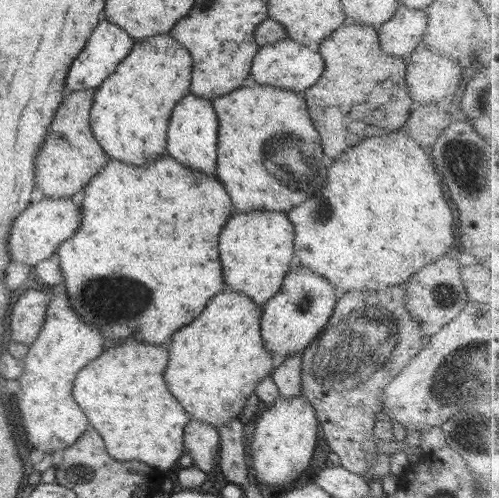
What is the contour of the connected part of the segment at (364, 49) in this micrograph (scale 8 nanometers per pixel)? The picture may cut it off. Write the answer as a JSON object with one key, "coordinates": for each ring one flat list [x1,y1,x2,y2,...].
{"coordinates":[[351,21,339,26,319,46,324,58,322,76,302,93,310,119,320,133,322,150,332,160,366,137,402,128,416,106,406,87,406,58,384,53,376,30]]}

